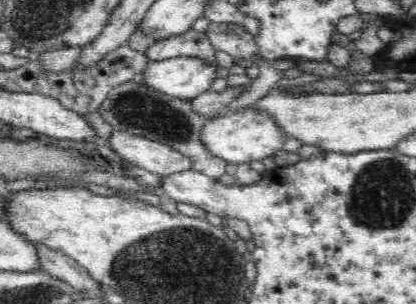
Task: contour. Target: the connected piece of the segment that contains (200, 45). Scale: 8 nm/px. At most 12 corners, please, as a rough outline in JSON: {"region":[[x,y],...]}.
{"region":[[193,29],[154,43],[148,59],[199,58],[227,77],[216,47]]}

